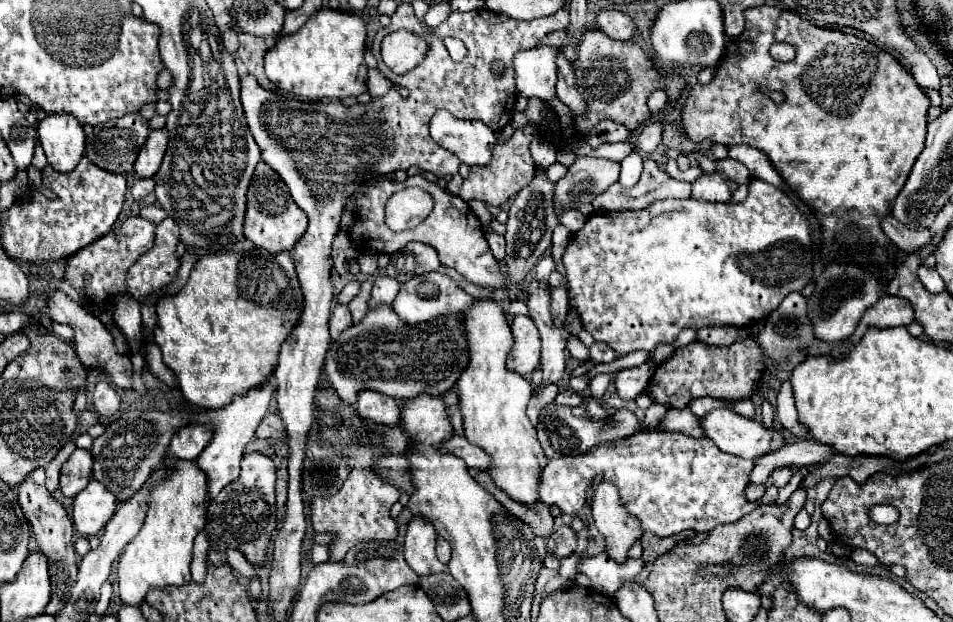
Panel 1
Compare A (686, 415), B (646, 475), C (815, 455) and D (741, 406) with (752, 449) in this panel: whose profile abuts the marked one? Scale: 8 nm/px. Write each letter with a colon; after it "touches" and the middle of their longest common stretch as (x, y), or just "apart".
A: touches (701, 428)
B: touches (726, 451)
C: touches (761, 456)
D: touches (739, 413)

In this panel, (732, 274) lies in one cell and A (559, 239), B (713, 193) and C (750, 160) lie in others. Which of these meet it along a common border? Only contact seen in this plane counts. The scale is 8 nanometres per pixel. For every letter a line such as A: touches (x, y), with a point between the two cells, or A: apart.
A: touches (563, 254)
B: touches (709, 201)
C: touches (768, 183)

